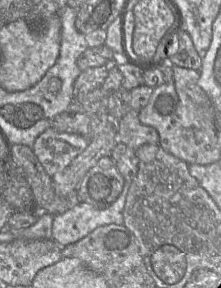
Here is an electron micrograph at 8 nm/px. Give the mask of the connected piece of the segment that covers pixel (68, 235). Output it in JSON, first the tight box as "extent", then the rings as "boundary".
{"extent":[52,181,132,246],"boundary":[[[125,181],[123,191],[108,207],[95,208],[79,203],[62,214],[56,214],[52,226],[52,239],[61,246],[75,243],[99,226],[124,224],[124,207],[132,181]]]}

